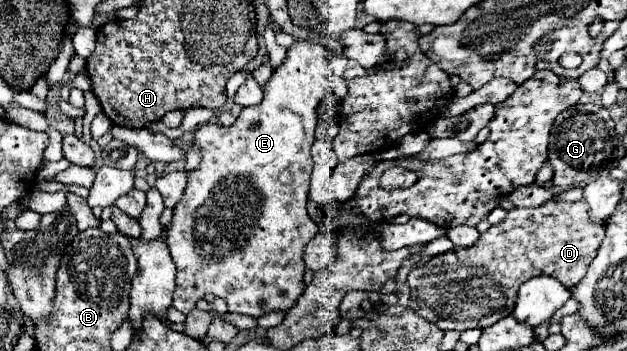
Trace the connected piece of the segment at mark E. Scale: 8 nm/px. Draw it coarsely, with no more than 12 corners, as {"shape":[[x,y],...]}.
{"shape":[[296,39],[234,125],[194,131],[166,229],[174,307],[304,291],[316,107],[334,54]]}

